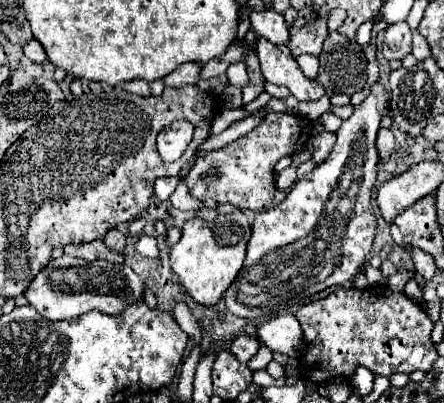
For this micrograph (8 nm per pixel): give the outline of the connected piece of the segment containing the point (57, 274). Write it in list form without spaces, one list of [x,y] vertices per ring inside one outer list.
[[[62,255],[60,259],[52,259],[26,287],[24,297],[28,303],[48,321],[64,321],[74,319],[86,311],[102,311],[106,315],[118,315],[128,303],[140,301],[146,285],[144,281],[128,267],[114,265],[108,261],[84,261],[70,255]]]

